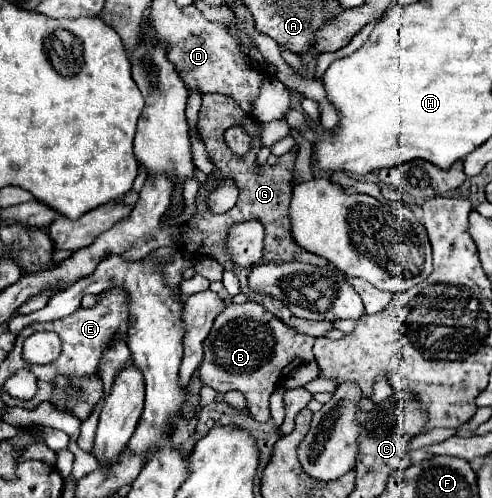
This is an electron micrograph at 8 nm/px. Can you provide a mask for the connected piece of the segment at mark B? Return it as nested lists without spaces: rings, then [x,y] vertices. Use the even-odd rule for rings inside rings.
[[[229,304],[215,318],[211,334],[205,340],[205,358],[199,366],[203,384],[217,392],[239,390],[243,392],[249,412],[255,420],[269,420],[269,396],[279,380],[301,364],[313,360],[313,338],[293,332],[277,316],[267,312],[261,304]]]

